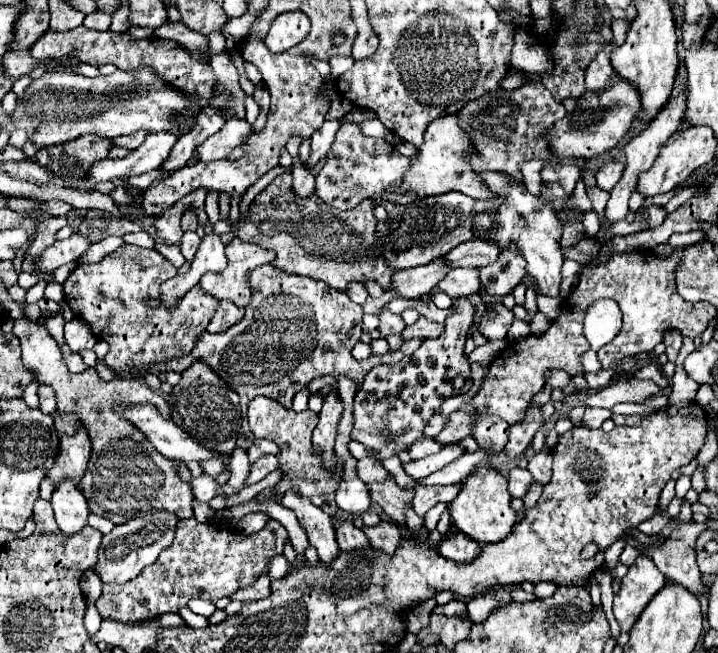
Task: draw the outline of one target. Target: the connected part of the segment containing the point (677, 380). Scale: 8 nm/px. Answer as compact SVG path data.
M675 373L671 379L671 395L669 405L685 405L685 401L693 401L695 393L699 389L699 383L693 383L693 379L687 377L687 373Z

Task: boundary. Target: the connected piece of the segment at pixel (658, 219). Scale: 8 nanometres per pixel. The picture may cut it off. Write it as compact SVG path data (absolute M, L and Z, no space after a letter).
M649 205L649 207L641 207L643 209L643 215L647 217L647 225L649 227L657 227L663 223L667 211L663 207L657 207L657 205Z

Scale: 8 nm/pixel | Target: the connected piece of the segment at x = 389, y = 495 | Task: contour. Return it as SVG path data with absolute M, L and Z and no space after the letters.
M387 479L385 483L371 483L369 489L373 501L383 507L387 517L397 525L405 525L405 509L413 507L415 489L413 487L403 489L393 479Z

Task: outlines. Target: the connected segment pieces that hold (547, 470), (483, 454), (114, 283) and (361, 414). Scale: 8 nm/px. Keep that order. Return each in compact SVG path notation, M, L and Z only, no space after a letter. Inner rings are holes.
M542 450L529 459L527 469L537 482L546 485L552 476L552 464L552 454Z
M477 449L473 453L463 453L459 459L455 459L453 463L449 463L447 467L427 476L426 478L419 479L416 482L420 485L459 485L463 483L471 471L489 459L489 451L487 449Z
M121 245L119 249L115 249L113 253L109 253L107 257L103 257L99 263L91 263L91 265L77 265L71 275L67 277L67 281L63 283L63 293L65 293L65 303L73 309L73 313L85 321L91 331L95 333L95 337L103 339L109 343L109 353L105 355L105 365L111 367L117 375L135 375L141 369L147 369L151 365L157 363L165 363L171 359L179 359L189 355L195 349L197 337L201 337L201 333L205 333L213 313L217 311L219 299L209 297L209 293L205 293L199 285L195 285L189 293L185 293L185 297L177 299L175 307L167 307L163 303L161 297L161 283L165 283L171 274L173 266L165 257L161 257L161 253L157 249L145 249L145 247L137 247L137 245ZM151 301L159 301L159 307L151 307Z
M455 301L455 313L447 317L445 331L437 339L428 339L411 355L395 365L375 365L363 379L353 399L353 429L351 439L363 443L377 461L409 451L409 447L423 439L423 429L433 415L441 413L447 397L455 395L453 379L463 377L471 381L471 361L465 355L467 331L473 323L475 307L469 301Z

